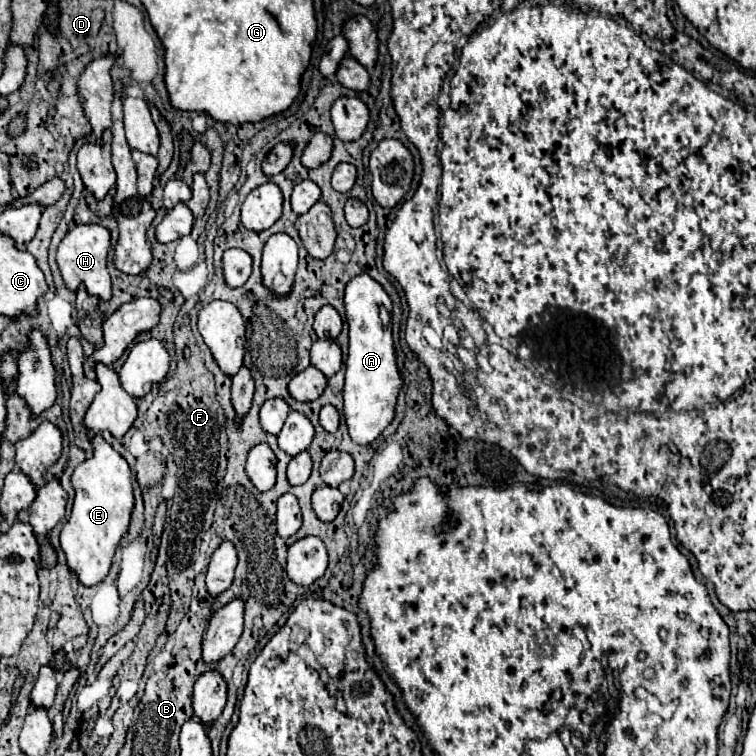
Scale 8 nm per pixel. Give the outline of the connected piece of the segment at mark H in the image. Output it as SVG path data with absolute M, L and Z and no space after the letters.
M77 225L71 229L57 247L57 267L69 291L77 291L83 283L89 295L99 297L101 301L111 299L111 279L107 271L107 251L111 247L111 233L101 225Z

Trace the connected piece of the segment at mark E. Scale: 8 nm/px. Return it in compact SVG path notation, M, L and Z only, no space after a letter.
M99 435L91 441L91 445L93 457L77 465L71 475L75 499L71 517L61 529L61 549L67 559L67 567L85 587L97 585L107 577L113 555L127 533L131 511L135 507L131 469L127 461Z

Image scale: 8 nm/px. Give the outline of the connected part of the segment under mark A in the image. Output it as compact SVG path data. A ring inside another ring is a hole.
M367 273L353 277L345 285L345 315L347 315L347 323L349 323L349 351L347 351L347 363L345 363L347 369L345 369L345 385L343 385L343 415L345 415L349 437L359 445L369 445L371 441L375 441L381 435L381 431L393 421L397 395L403 385L399 369L395 365L395 349L393 349L391 329L385 329L379 319L379 309L383 307L383 303L387 307L391 307L389 295Z

